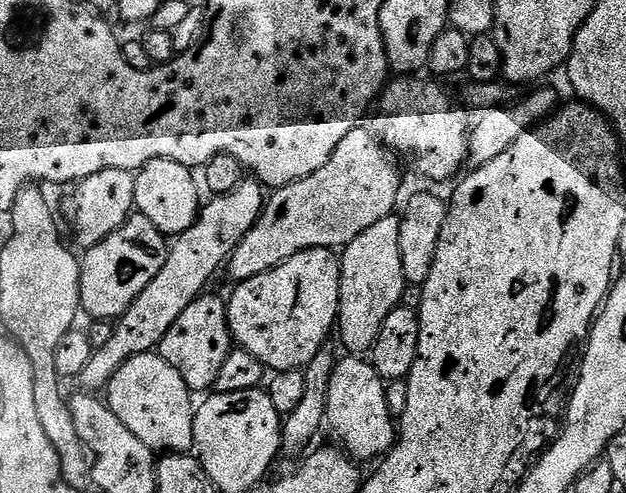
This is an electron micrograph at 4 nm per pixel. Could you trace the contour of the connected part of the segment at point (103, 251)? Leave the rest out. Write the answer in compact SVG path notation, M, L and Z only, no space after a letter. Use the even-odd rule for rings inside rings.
M131 215L119 229L112 231L100 243L89 246L85 250L86 258L81 258L82 274L80 275L80 309L87 318L95 321L113 322L124 315L132 303L136 303L136 295L156 279L160 267L168 259L170 250L166 234L148 219L141 215Z

